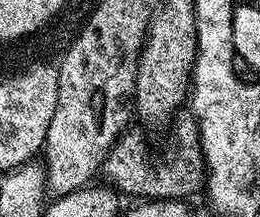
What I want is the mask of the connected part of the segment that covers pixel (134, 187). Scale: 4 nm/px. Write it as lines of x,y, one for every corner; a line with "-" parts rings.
128,129
119,136
118,141
111,146
111,152
101,168
102,178
107,178
112,188
120,196
140,195
143,201
157,199
190,200
190,195
195,195
204,190
205,168
203,165
203,151
199,148
197,135
194,130
187,131
179,139
175,147
175,156
168,163
158,163
151,156
151,147
147,139
139,131

